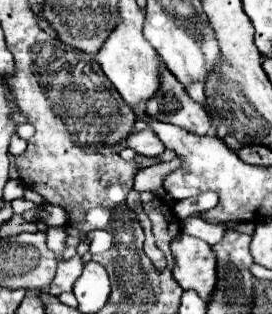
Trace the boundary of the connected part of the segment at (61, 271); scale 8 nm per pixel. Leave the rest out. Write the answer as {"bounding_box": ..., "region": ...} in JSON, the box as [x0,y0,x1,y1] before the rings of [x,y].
{"bounding_box":[49,254,83,296],"region":[[[79,254],[73,256],[71,260],[59,260],[55,280],[49,286],[49,294],[59,296],[61,292],[71,292],[75,280],[81,276],[81,270],[83,270],[83,260]]]}

